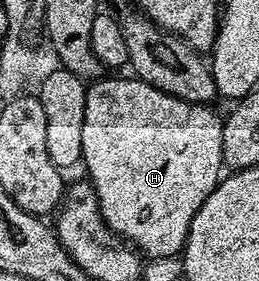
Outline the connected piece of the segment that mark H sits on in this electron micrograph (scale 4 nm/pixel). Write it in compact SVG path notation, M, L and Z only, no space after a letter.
M100 78L87 89L87 101L85 102L85 126L81 129L81 150L83 151L82 167L87 167L86 179L95 187L97 202L99 203L99 213L103 215L104 222L110 226L123 240L127 241L132 248L138 250L144 257L152 256L155 260L167 260L170 256L178 257L182 253L183 247L187 244L189 226L201 210L205 198L213 194L213 190L218 186L221 177L225 172L223 162L223 120L214 112L214 107L206 104L194 104L185 102L181 98L173 98L153 86L149 86L145 81L138 78L131 80L107 80Z

